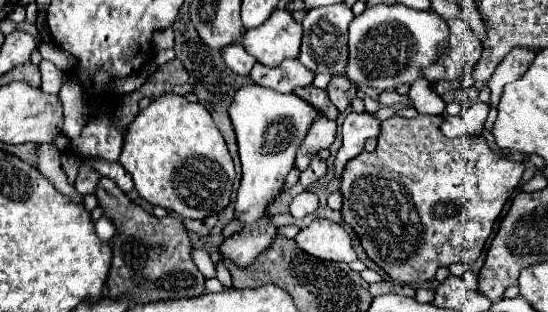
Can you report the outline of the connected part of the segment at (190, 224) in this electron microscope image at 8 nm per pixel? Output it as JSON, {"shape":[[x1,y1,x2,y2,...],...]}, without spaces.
{"shape":[[210,215,208,219,184,219,182,221,184,227,192,233,198,233,198,235,208,235,210,229,216,225,216,215]]}

